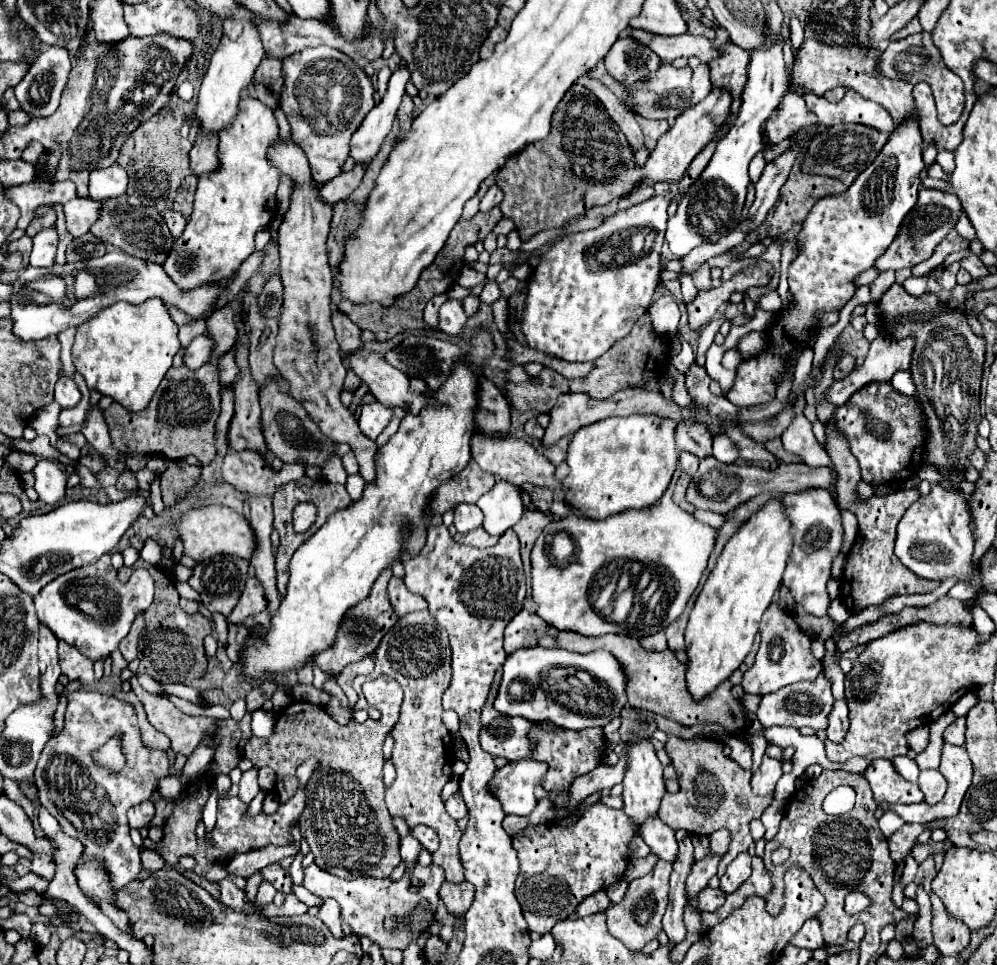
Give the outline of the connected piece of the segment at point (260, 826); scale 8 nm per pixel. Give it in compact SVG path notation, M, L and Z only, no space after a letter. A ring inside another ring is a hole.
M306 760L304 764L300 764L298 768L298 780L300 780L300 788L298 792L294 794L294 798L290 798L286 804L282 804L278 808L278 812L274 814L264 814L260 812L258 816L254 818L246 818L246 804L238 798L238 796L232 796L232 798L222 798L218 800L218 822L216 822L216 828L212 832L212 840L216 844L216 848L212 844L208 844L208 858L210 860L216 860L218 856L224 856L224 858L234 858L236 854L240 852L248 852L248 850L254 850L254 848L262 848L262 846L268 846L268 844L278 844L278 846L284 846L284 844L290 844L292 842L292 836L290 836L290 826L292 822L296 822L304 810L304 804L306 804L306 794L304 794L304 786L308 782L308 778L312 776L314 768L316 768L316 760Z

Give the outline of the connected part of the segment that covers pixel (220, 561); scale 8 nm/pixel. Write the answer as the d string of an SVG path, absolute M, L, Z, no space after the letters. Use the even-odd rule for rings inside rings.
M212 556L196 564L188 584L200 594L202 604L210 612L222 612L228 616L244 590L248 566L248 560L238 556Z

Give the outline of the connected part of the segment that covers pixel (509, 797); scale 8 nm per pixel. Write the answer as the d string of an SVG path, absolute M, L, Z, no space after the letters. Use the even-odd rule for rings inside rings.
M532 758L514 760L498 768L490 780L490 790L500 800L504 814L528 816L538 804L534 790L542 786L546 772L548 764Z

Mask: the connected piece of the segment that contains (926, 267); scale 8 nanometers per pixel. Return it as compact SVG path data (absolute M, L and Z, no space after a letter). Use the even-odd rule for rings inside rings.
M952 230L948 236L944 236L944 240L942 240L942 242L936 246L934 254L932 254L932 256L930 256L926 262L916 264L916 266L912 268L914 276L928 274L928 272L930 272L930 270L934 270L936 266L940 266L948 254L958 252L958 250L964 250L964 248L968 248L968 246L970 246L970 242L968 242L968 240L964 240L964 238L962 238L962 236L960 236L956 230Z

